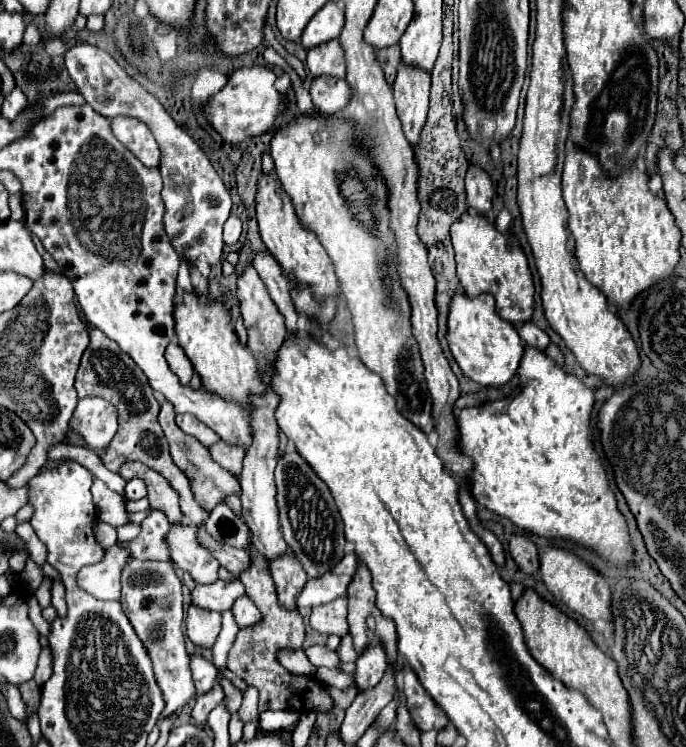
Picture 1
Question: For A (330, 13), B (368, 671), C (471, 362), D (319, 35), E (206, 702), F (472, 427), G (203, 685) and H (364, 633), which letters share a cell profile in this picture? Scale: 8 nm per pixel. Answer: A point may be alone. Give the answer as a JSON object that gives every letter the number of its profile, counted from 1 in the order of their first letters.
{"A":1,"B":2,"C":3,"D":1,"E":4,"F":5,"G":6,"H":7}

